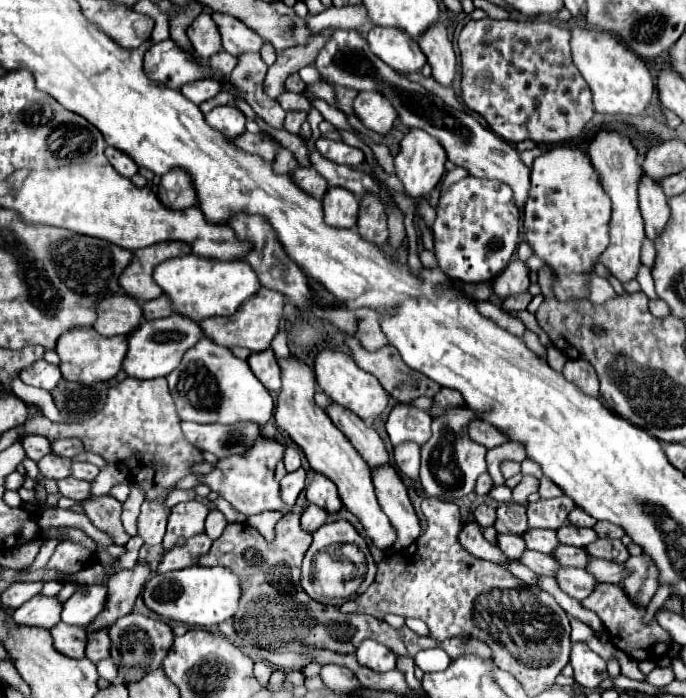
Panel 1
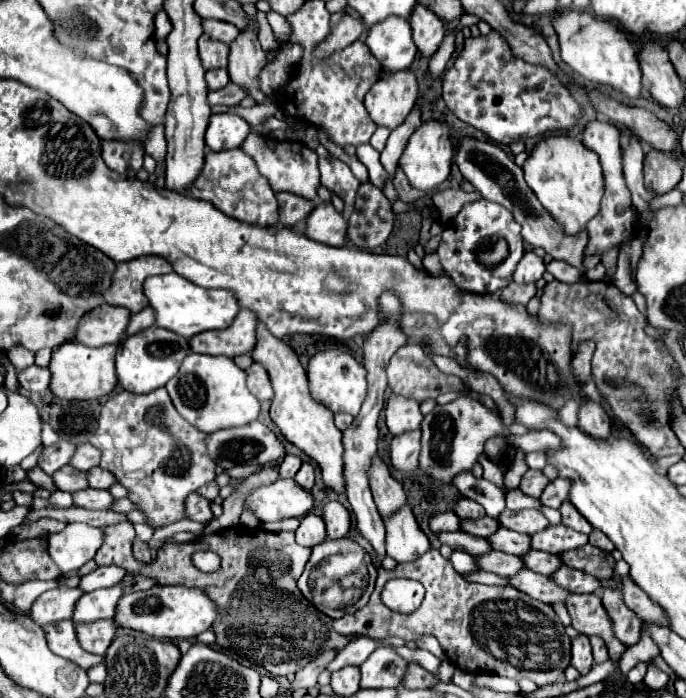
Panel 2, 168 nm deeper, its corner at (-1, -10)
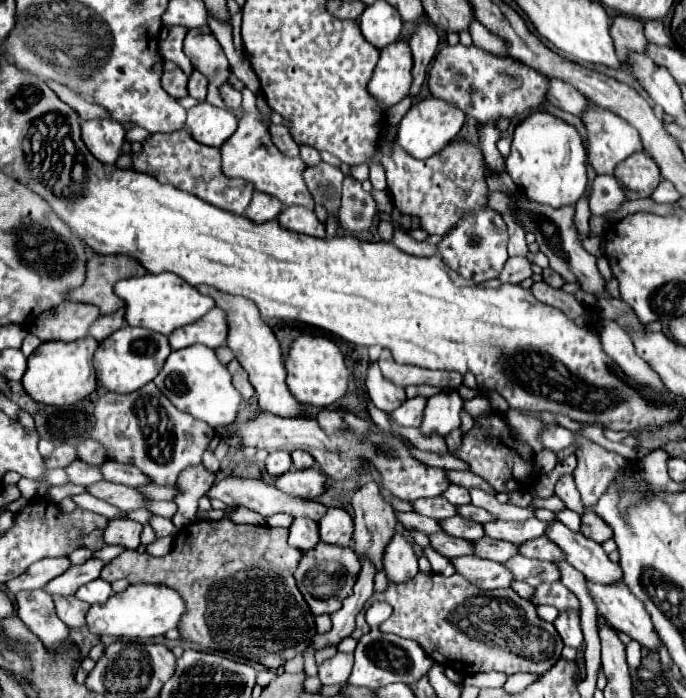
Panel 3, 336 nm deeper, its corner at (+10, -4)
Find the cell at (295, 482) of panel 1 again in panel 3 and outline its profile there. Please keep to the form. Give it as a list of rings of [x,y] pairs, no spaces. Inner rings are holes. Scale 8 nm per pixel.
[[[293,451],[291,457],[293,457],[293,465],[295,465],[295,469],[307,469],[307,467],[313,465],[313,459],[311,459],[305,451]]]

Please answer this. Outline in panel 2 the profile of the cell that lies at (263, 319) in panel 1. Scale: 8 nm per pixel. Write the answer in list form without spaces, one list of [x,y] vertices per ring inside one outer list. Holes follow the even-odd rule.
[[[242,309],[236,315],[236,323],[226,327],[224,331],[204,331],[190,339],[190,347],[194,353],[206,355],[226,355],[236,357],[250,353],[256,343],[256,325],[258,317],[250,309]]]

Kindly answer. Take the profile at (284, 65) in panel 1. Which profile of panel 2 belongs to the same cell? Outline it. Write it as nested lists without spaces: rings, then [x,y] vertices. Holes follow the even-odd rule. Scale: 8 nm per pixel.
[[[344,11],[332,15],[330,27],[332,27],[332,33],[328,35],[328,39],[324,43],[320,43],[320,47],[314,53],[318,59],[324,59],[324,57],[332,55],[334,51],[348,47],[356,39],[362,39],[366,33],[366,25],[360,19],[354,19]]]

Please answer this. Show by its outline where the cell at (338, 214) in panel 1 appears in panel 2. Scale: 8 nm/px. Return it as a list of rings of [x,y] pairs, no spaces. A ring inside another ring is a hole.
[[[318,203],[304,221],[304,235],[318,243],[340,247],[344,245],[346,227],[348,223],[344,215],[338,213],[332,203]]]

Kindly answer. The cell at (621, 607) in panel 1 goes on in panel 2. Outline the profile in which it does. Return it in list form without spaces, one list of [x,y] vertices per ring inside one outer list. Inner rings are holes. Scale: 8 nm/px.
[[[590,593],[590,595],[570,595],[566,599],[566,609],[568,609],[568,615],[572,619],[572,627],[576,631],[580,631],[588,637],[598,635],[606,643],[608,653],[614,661],[618,661],[622,657],[626,647],[612,633],[610,619],[608,619],[598,595],[594,595],[594,593]]]

